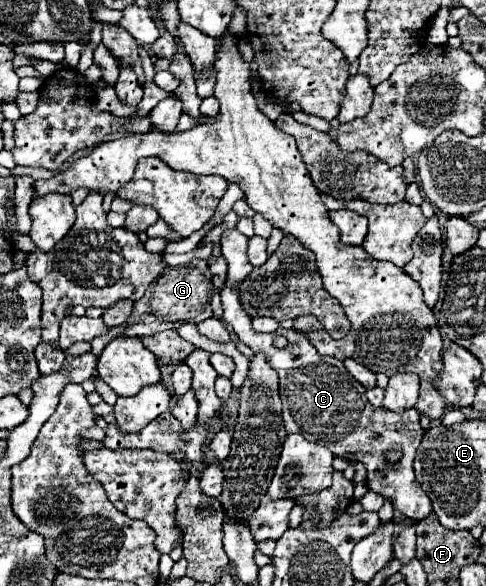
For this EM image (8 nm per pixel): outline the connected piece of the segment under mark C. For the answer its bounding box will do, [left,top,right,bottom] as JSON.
[220,230,432,522]

